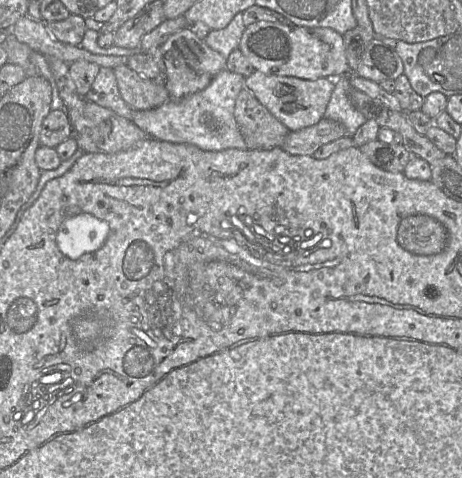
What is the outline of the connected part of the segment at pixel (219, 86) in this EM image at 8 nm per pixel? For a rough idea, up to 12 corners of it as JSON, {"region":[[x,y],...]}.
{"region":[[245,78],[135,111],[150,137],[205,151],[249,149],[234,117]]}

